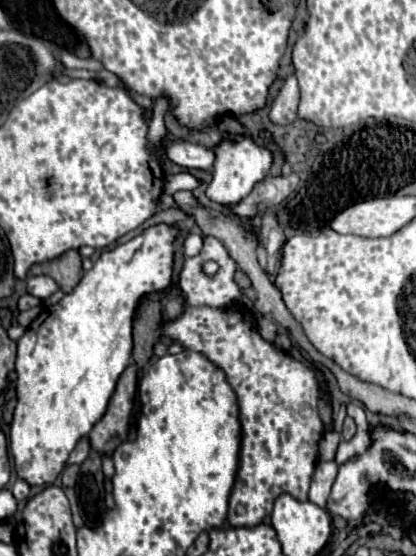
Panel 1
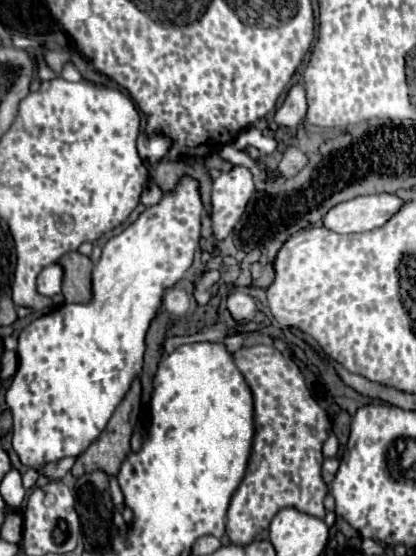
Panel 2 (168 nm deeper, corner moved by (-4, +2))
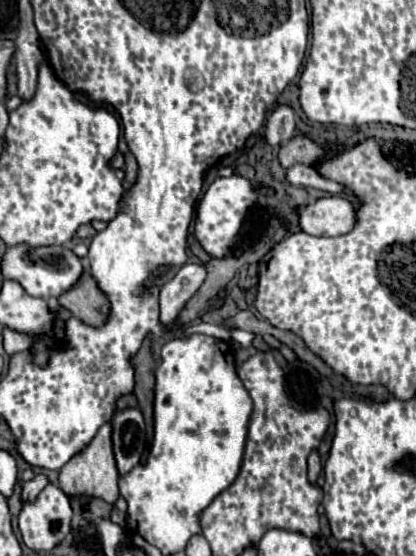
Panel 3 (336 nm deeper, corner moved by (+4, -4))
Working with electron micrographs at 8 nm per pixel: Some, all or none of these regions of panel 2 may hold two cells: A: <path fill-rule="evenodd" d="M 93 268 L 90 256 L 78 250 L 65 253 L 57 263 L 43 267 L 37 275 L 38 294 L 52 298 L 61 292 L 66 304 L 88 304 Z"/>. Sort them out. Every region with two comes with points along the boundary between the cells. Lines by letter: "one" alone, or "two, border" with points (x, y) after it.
A: two, border (58, 262), (62, 268), (61, 291)

